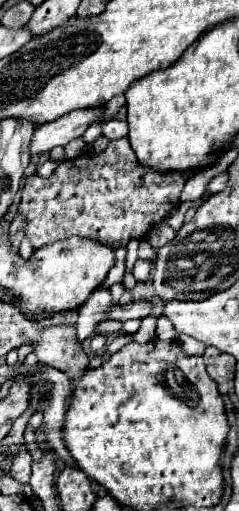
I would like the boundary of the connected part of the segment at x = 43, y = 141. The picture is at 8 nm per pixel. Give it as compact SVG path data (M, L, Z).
M89 107L89 109L81 109L77 113L59 117L57 121L35 127L31 143L29 143L31 157L49 153L57 145L67 145L71 139L81 137L89 123L99 121L99 119L101 119L101 107L93 107L93 109Z

